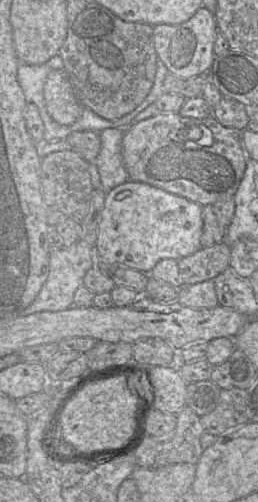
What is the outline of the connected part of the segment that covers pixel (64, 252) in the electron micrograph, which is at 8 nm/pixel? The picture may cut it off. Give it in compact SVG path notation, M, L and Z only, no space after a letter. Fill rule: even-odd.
M80 239L67 248L51 248L48 277L34 301L21 310L18 316L42 311L56 312L72 307L76 290L83 285L84 276L94 265L97 265L96 246L91 246Z

